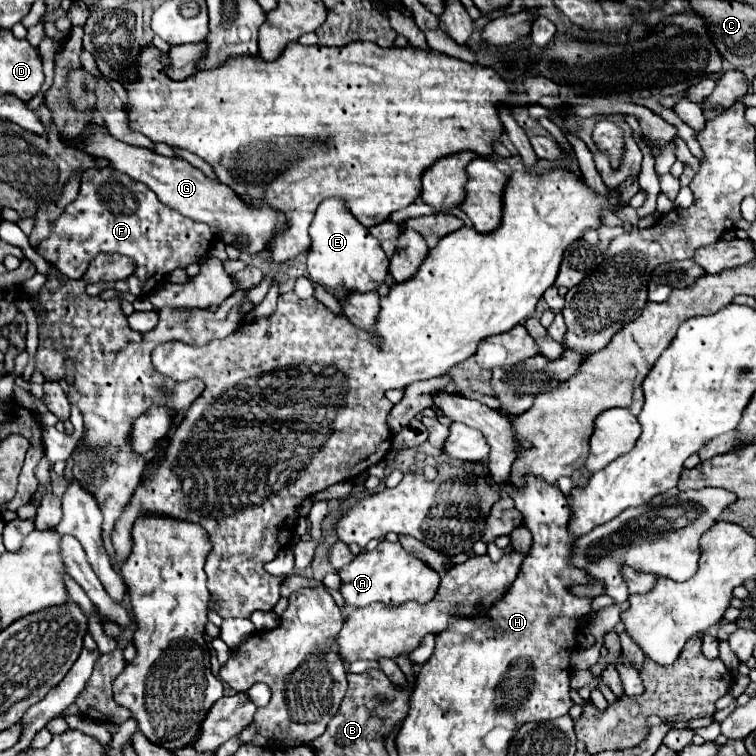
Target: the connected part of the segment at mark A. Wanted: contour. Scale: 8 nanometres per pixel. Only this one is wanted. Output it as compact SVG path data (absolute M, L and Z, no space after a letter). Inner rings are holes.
M382 540L380 546L372 552L358 554L350 564L338 570L342 578L340 594L344 596L346 604L352 606L368 606L368 604L384 604L384 606L400 606L410 600L418 604L426 604L434 598L434 590L438 588L440 574L430 570L422 560L408 554L400 542Z

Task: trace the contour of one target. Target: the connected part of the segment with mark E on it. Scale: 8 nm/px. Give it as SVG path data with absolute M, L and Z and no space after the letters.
M328 198L318 206L316 216L310 224L310 238L312 238L312 250L308 252L308 274L314 284L332 292L334 298L344 300L352 292L376 292L380 288L380 284L386 280L388 256L380 248L380 242L362 224L358 224L358 220L348 212L348 208L342 204L342 200Z

